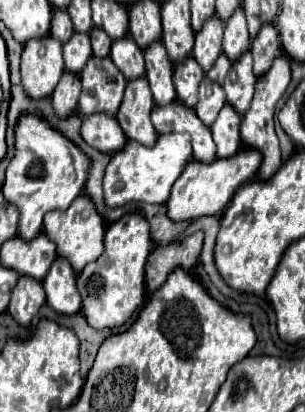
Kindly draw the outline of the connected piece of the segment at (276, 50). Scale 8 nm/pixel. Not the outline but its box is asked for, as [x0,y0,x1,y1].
[251,24,283,76]

